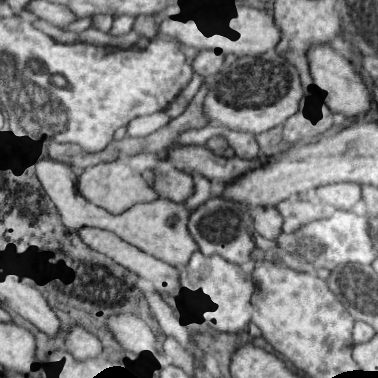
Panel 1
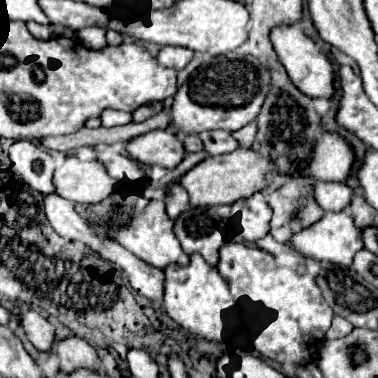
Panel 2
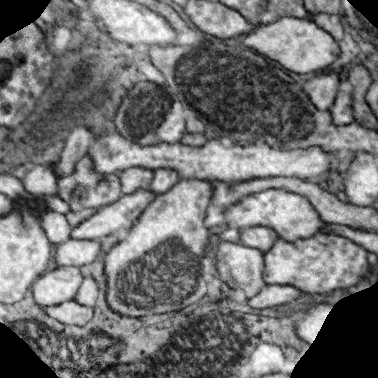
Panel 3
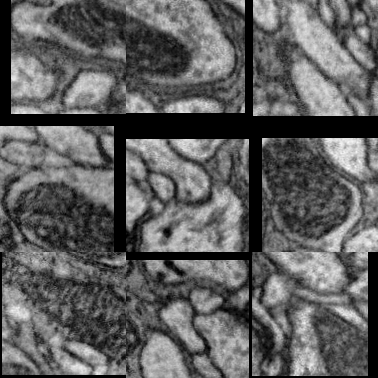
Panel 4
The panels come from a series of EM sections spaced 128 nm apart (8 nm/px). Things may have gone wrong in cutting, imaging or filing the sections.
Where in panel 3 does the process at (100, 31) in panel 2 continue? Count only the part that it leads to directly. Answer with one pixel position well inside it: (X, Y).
(79, 195)

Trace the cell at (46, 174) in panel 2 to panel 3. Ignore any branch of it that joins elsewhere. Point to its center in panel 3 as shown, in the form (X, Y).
(60, 284)

